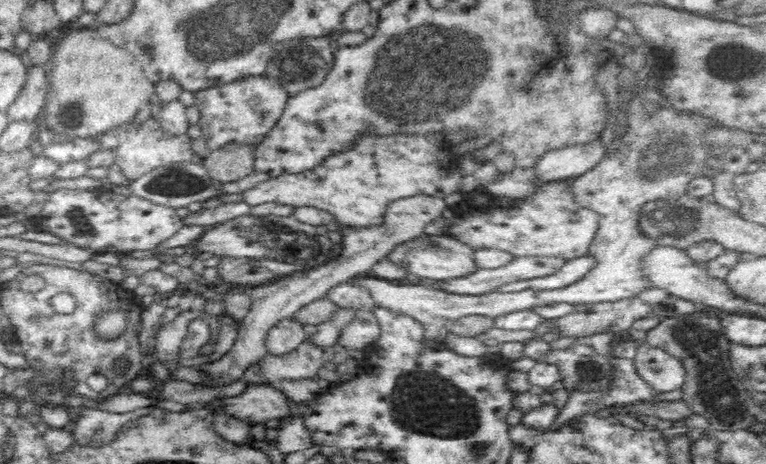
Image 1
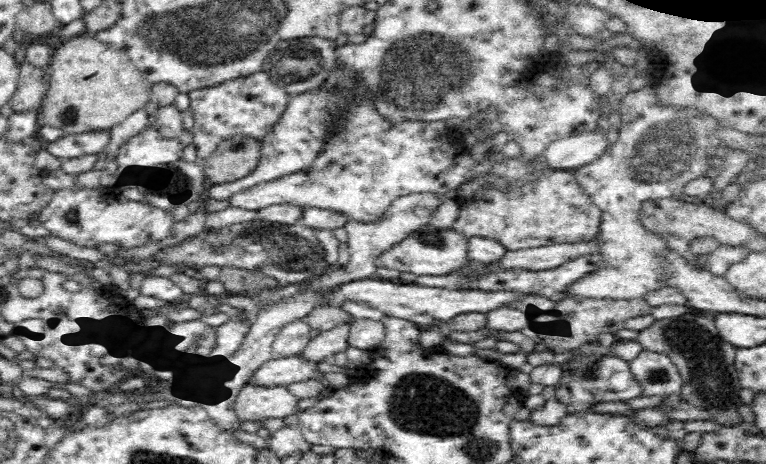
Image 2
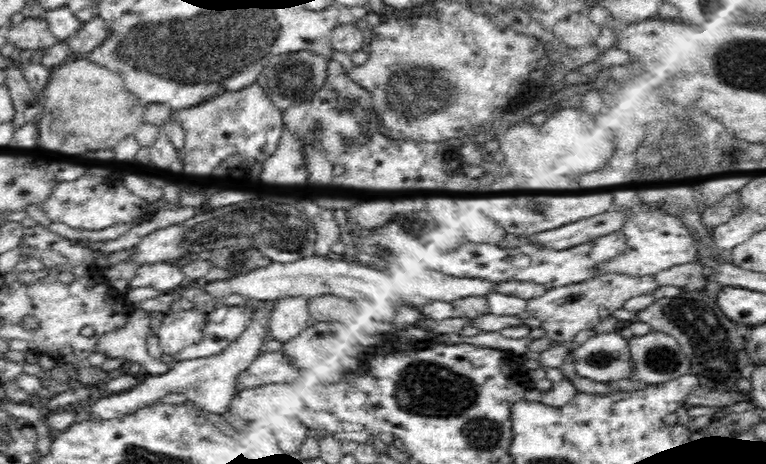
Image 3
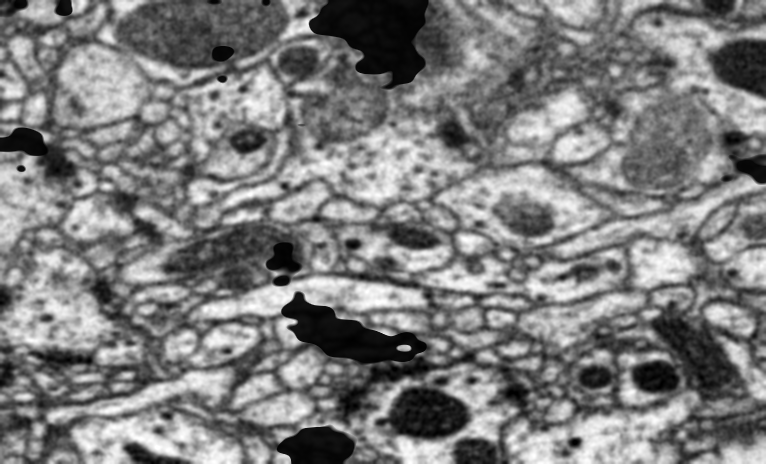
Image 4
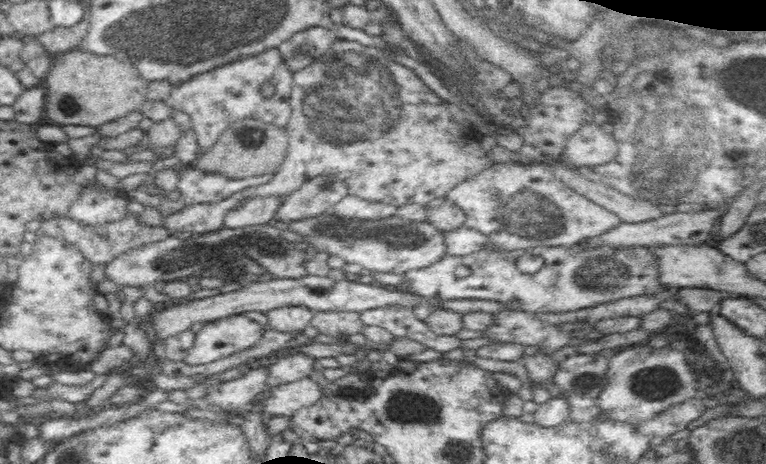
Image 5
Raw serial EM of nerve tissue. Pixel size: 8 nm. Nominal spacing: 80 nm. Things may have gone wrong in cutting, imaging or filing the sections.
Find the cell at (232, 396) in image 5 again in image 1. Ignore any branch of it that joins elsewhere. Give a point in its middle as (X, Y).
(305, 362)

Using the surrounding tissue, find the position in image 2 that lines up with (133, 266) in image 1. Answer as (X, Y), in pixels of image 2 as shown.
(131, 274)

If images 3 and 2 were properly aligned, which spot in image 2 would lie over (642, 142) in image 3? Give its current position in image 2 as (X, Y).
(638, 135)

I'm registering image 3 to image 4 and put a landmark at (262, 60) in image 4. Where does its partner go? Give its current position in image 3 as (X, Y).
(254, 77)

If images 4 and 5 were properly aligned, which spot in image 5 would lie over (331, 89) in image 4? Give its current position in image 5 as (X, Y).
(338, 81)

